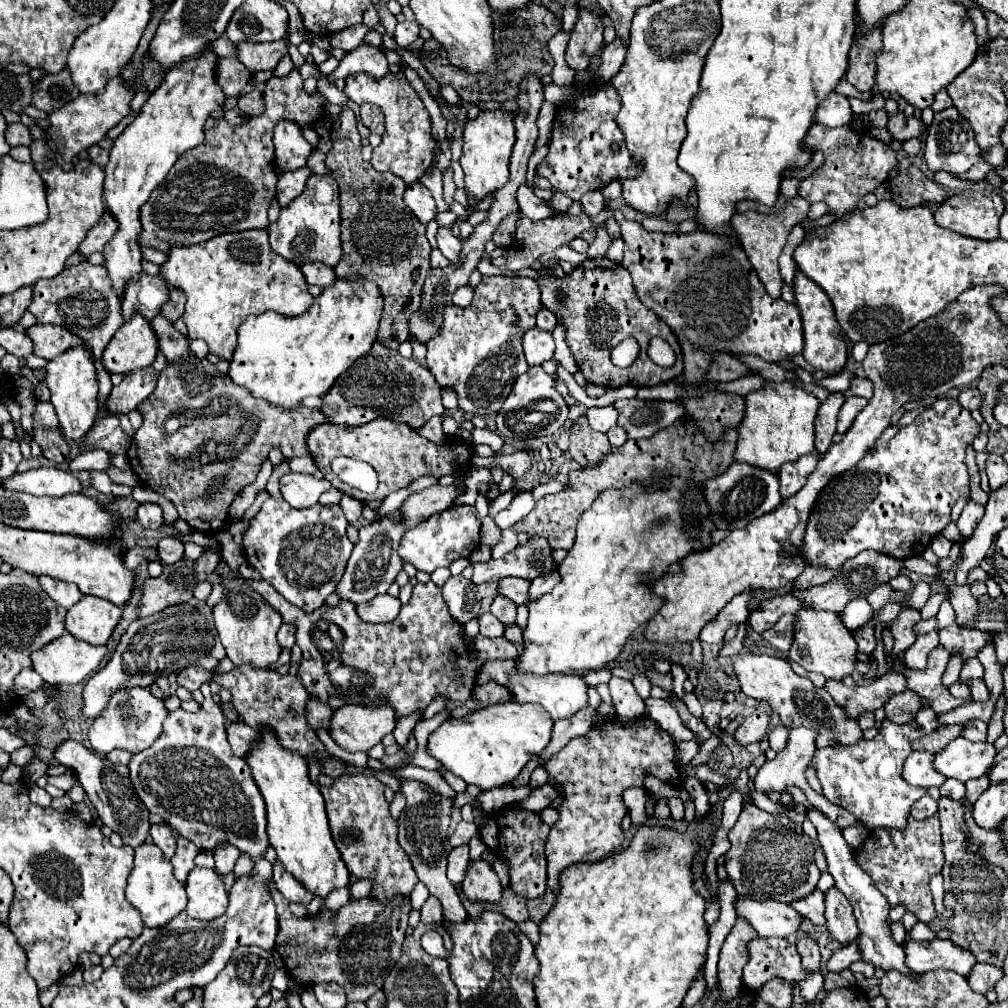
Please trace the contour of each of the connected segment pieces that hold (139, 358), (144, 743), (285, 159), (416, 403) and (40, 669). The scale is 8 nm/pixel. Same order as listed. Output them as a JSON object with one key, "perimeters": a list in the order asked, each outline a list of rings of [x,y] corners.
{"perimeters":[[[[136,314],[124,322],[120,332],[108,342],[102,354],[102,364],[112,374],[128,374],[130,370],[150,366],[156,352],[158,344],[150,320]]],[[[122,688],[110,696],[108,706],[100,712],[100,716],[92,722],[88,738],[94,748],[94,752],[108,754],[114,748],[124,748],[130,750],[132,754],[142,752],[152,744],[160,732],[162,732],[162,722],[168,716],[168,710],[164,708],[164,702],[154,698],[148,688]]],[[[282,120],[274,132],[276,146],[276,166],[280,172],[290,172],[306,166],[306,160],[312,152],[312,146],[304,140],[301,128],[296,128],[294,122]]],[[[374,342],[372,350],[358,358],[334,382],[328,396],[322,396],[320,412],[328,416],[328,422],[344,426],[360,426],[374,418],[388,418],[410,424],[412,428],[420,428],[430,420],[430,416],[444,414],[440,390],[440,384],[436,384],[436,378],[432,372],[428,372],[428,368],[420,366],[412,358],[402,358],[398,350],[390,350],[380,342]]],[[[64,634],[52,642],[48,642],[44,648],[38,648],[36,652],[32,652],[32,668],[42,676],[42,680],[46,684],[52,686],[60,686],[60,684],[80,684],[84,682],[100,664],[100,660],[106,654],[106,646],[92,646],[86,644],[78,638],[74,638],[72,634]]]]}

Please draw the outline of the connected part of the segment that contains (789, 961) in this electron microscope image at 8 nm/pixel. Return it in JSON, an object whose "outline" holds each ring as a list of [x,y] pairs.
{"outline":[[[758,938],[758,940],[752,940],[748,944],[748,962],[742,968],[742,984],[748,990],[760,990],[764,986],[764,982],[768,982],[772,978],[784,978],[784,980],[798,982],[808,1006],[814,1002],[814,998],[822,990],[822,982],[824,982],[822,972],[818,972],[818,974],[804,972],[804,966],[800,964],[800,954],[798,954],[796,946],[790,940],[786,940],[786,938],[768,938],[768,940]]]}

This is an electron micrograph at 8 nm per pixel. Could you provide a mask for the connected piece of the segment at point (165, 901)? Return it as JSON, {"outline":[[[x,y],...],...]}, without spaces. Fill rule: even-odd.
{"outline":[[[146,842],[144,846],[136,848],[134,868],[132,874],[128,876],[128,886],[126,886],[126,898],[134,908],[140,910],[144,926],[148,928],[158,928],[168,924],[174,916],[178,916],[186,908],[184,886],[174,878],[172,864],[152,842]]]}

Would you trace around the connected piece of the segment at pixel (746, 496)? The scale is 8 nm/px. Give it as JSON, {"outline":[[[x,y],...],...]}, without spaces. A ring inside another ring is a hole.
{"outline":[[[734,462],[724,474],[704,482],[704,496],[712,512],[712,520],[722,530],[744,528],[756,516],[770,512],[780,504],[780,480],[776,472],[768,472],[766,468],[752,468],[750,464]]]}

